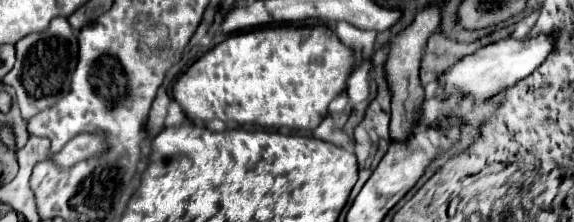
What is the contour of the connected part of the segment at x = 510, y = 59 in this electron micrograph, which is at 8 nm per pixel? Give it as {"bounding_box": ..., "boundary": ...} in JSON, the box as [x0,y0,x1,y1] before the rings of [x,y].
{"bounding_box":[436,36,556,98],"boundary":[[[512,36],[502,38],[498,42],[492,42],[480,50],[476,50],[470,56],[464,56],[458,64],[454,64],[450,70],[446,70],[440,78],[440,86],[436,90],[438,96],[444,94],[452,94],[452,92],[464,92],[468,96],[474,98],[484,98],[486,94],[498,94],[502,90],[508,90],[510,86],[514,86],[518,80],[526,78],[528,74],[532,74],[546,58],[548,54],[554,50],[556,40],[550,36],[536,36],[536,38],[526,38],[526,40],[516,40]]]}

